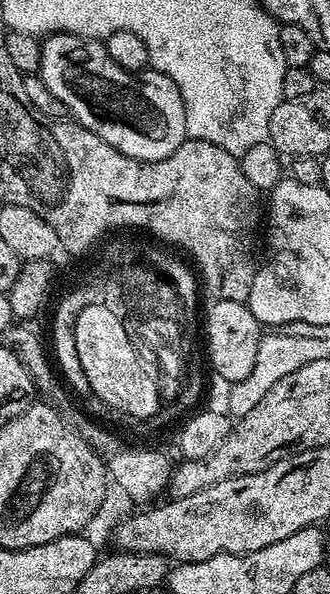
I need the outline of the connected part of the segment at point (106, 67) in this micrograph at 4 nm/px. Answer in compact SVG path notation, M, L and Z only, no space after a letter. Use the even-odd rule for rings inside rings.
M63 32L43 37L41 44L42 55L37 73L48 88L48 92L64 100L73 121L96 132L100 140L112 144L112 148L116 148L124 156L141 162L164 160L172 156L172 152L176 152L176 148L180 148L182 142L187 141L184 100L176 84L166 74L160 74L153 68L137 72L120 68L116 60L108 56L105 41L96 38L85 38Z

